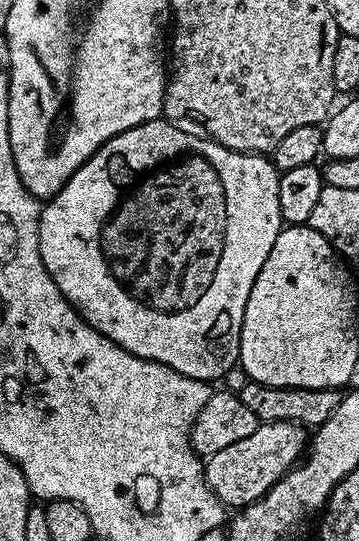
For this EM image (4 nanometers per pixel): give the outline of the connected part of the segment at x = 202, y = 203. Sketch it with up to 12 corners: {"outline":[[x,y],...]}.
{"outline":[[165,118],[38,213],[60,294],[215,382],[284,227],[273,159]]}

